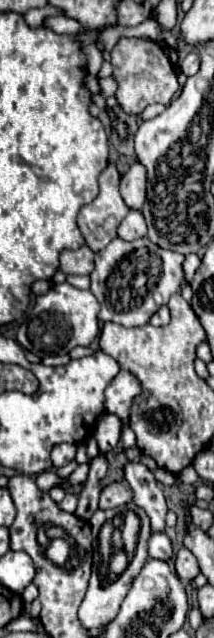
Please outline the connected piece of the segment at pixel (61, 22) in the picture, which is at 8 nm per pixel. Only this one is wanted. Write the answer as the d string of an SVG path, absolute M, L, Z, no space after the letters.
M67 16L47 18L47 26L53 28L57 34L77 34L77 32L83 32L81 22L77 22L75 18L67 18Z

